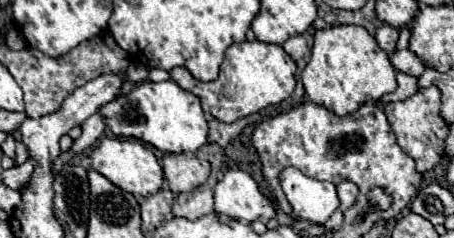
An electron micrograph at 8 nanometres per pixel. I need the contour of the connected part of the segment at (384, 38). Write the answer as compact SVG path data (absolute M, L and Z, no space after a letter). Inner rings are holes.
M387 24L381 26L381 28L377 28L377 32L375 32L375 40L377 40L379 48L381 48L383 52L387 52L387 54L395 52L397 36L399 36L399 30L395 30L395 28L387 26Z

